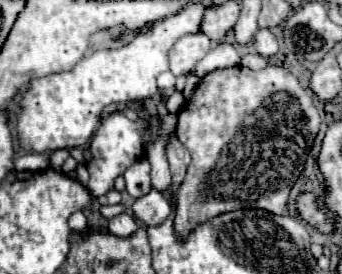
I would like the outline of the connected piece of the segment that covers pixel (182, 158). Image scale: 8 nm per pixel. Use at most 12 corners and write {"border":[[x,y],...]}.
{"border":[[173,135],[167,145],[173,185],[177,187],[191,163],[189,151]]}

